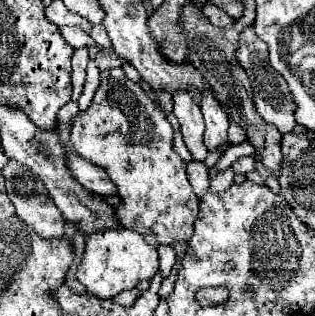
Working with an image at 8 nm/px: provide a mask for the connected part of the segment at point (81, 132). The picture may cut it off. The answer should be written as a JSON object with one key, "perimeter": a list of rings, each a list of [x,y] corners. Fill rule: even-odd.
{"perimeter":[[[102,72],[102,74],[100,74],[100,88],[98,88],[98,92],[96,92],[96,96],[94,96],[90,108],[88,108],[86,112],[80,112],[80,114],[74,118],[70,140],[72,140],[74,148],[78,150],[78,154],[82,154],[82,158],[86,158],[88,162],[92,162],[92,164],[104,168],[104,170],[108,172],[110,180],[116,184],[116,194],[118,194],[118,198],[120,198],[120,204],[116,206],[114,214],[116,214],[120,226],[132,228],[132,230],[136,230],[136,232],[140,232],[140,234],[154,234],[156,240],[158,240],[158,244],[164,244],[164,246],[174,246],[176,242],[178,242],[178,244],[188,244],[188,242],[190,242],[190,238],[192,238],[192,234],[194,234],[194,220],[196,220],[196,216],[198,216],[198,196],[194,194],[194,190],[192,190],[192,186],[190,186],[190,182],[188,182],[188,178],[186,178],[186,164],[184,164],[184,160],[182,160],[182,158],[174,152],[174,148],[172,148],[174,130],[172,130],[170,122],[166,120],[166,114],[162,114],[162,110],[158,110],[158,106],[154,104],[154,100],[146,94],[146,90],[144,90],[140,84],[134,84],[134,82],[128,80],[128,78],[124,78],[124,80],[120,80],[120,82],[118,82],[118,80],[110,80],[110,78],[108,78],[108,72]]]}

